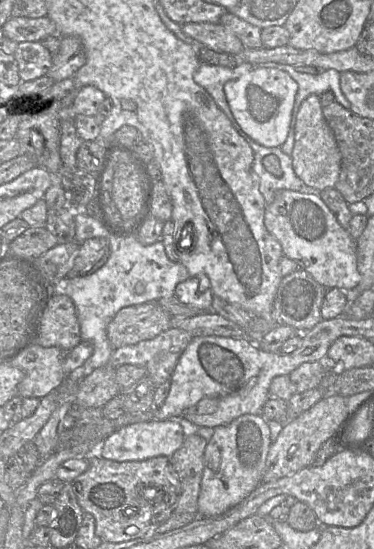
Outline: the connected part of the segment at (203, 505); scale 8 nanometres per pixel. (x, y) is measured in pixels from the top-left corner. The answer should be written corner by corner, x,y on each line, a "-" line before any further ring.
242,415
229,424
214,428
204,452
198,516
219,516
248,497
262,483
270,445
270,430
262,415

